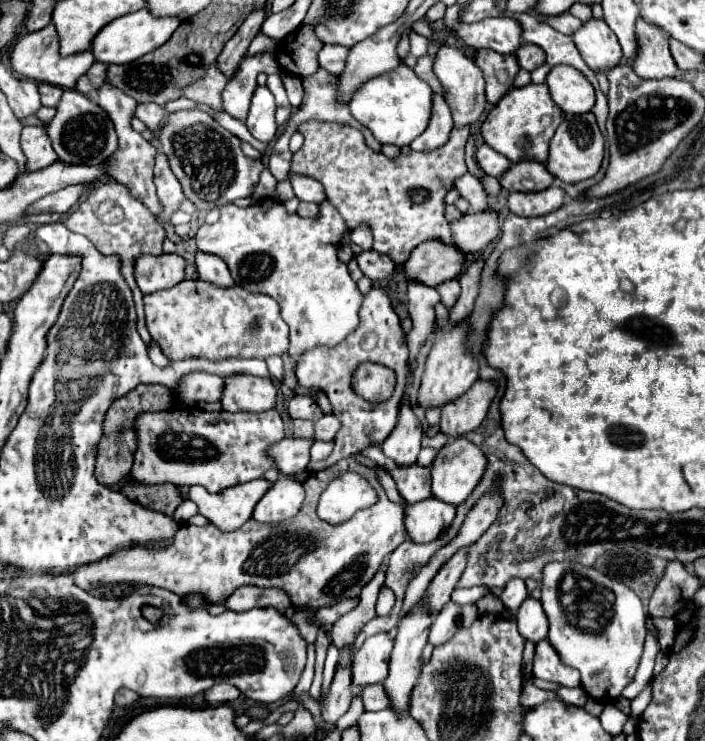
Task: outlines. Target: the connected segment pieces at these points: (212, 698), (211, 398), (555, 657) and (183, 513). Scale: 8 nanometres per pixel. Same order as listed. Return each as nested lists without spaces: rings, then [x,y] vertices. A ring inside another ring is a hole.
[[[217,684],[205,692],[205,702],[209,706],[221,706],[221,704],[231,704],[237,700],[239,692],[231,684]]]
[[[191,372],[181,382],[181,388],[173,392],[173,396],[185,404],[201,404],[201,402],[221,402],[225,390],[225,380],[221,376],[213,376],[207,372]]]
[[[549,640],[537,642],[533,676],[549,682],[559,682],[561,686],[579,686],[579,672],[571,666],[561,664],[559,654],[553,650]]]
[[[185,500],[177,510],[175,510],[175,516],[173,516],[173,520],[177,522],[177,524],[183,524],[183,522],[187,522],[191,516],[195,516],[197,514],[197,504],[193,504],[193,500]]]

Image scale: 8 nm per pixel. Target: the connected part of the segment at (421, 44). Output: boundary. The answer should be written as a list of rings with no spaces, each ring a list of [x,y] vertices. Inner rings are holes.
[[[411,32],[409,40],[411,40],[411,50],[409,50],[409,54],[407,54],[407,58],[405,58],[403,62],[405,62],[409,68],[413,68],[413,66],[417,64],[417,60],[419,60],[421,56],[425,56],[425,52],[427,52],[427,38]]]

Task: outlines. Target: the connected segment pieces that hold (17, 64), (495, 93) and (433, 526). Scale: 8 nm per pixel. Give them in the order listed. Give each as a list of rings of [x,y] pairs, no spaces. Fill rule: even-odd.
[[[49,24],[37,32],[23,34],[13,44],[13,50],[9,52],[9,64],[17,74],[21,74],[23,78],[33,80],[33,82],[47,82],[47,84],[53,84],[59,88],[75,88],[75,82],[79,80],[79,76],[85,74],[93,62],[95,62],[95,58],[93,58],[91,50],[77,52],[73,56],[61,56],[59,48],[57,48],[57,32],[55,32],[53,24]]]
[[[479,50],[475,64],[485,76],[485,94],[489,104],[497,104],[511,88],[519,72],[517,58],[513,54],[497,54],[493,50]]]
[[[431,496],[405,506],[405,528],[413,542],[435,540],[455,518],[455,506]]]

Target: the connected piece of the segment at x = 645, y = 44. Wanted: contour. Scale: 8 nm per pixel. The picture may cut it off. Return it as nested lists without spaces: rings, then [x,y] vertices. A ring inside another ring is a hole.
[[[641,16],[637,18],[637,38],[641,40],[641,56],[633,60],[633,70],[647,78],[675,76],[677,66],[669,52],[669,36],[663,28],[655,24],[645,24]]]

